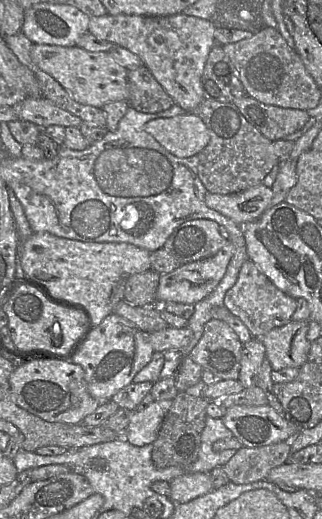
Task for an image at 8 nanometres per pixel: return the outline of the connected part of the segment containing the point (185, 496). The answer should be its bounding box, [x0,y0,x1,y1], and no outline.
[171,473,212,503]

